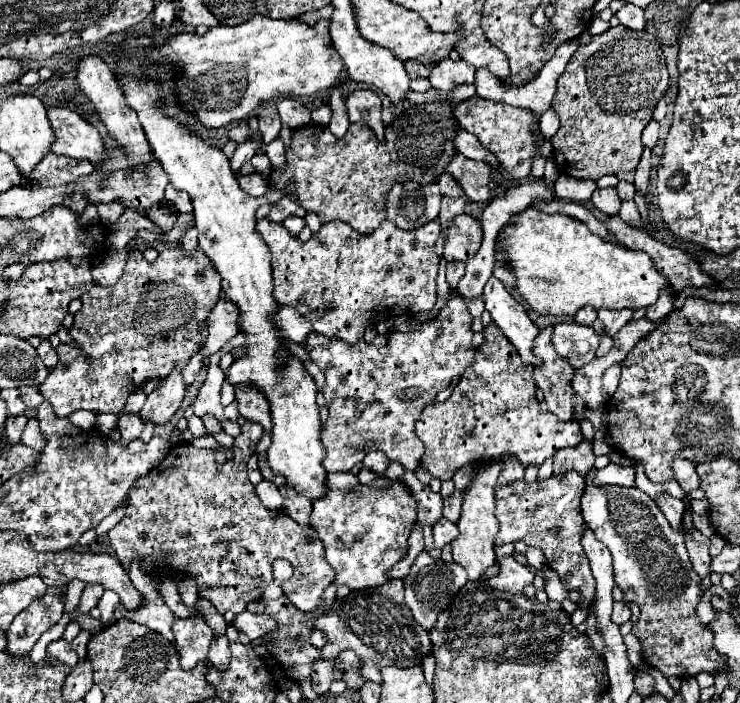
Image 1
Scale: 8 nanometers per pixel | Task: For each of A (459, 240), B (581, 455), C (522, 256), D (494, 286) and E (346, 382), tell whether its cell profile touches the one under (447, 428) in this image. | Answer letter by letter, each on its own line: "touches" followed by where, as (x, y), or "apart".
A: apart
B: touches (568, 446)
C: apart
D: touches (512, 344)
E: touches (416, 432)

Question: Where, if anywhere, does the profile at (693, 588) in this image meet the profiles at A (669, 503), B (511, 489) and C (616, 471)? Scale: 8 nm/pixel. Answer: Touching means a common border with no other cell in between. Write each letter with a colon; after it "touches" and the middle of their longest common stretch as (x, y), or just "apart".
A: touches (665, 517)
B: touches (579, 503)
C: touches (608, 485)

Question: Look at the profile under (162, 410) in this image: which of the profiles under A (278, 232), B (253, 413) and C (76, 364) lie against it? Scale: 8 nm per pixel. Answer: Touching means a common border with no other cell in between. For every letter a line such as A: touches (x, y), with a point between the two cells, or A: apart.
A: apart
B: apart
C: touches (172, 370)

